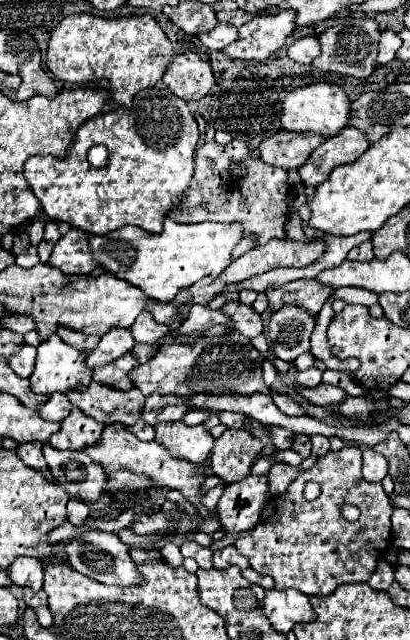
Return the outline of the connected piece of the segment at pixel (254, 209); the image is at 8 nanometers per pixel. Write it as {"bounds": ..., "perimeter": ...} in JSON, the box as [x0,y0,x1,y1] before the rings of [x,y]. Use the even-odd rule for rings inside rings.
{"bounds":[168,140,290,246],"perimeter":[[[232,140],[226,146],[220,146],[216,142],[206,142],[202,148],[196,150],[196,164],[194,164],[194,178],[190,186],[184,192],[184,202],[180,208],[174,208],[168,216],[176,222],[238,222],[242,224],[242,230],[246,236],[256,236],[256,246],[266,244],[272,238],[286,240],[284,224],[288,220],[288,192],[290,186],[286,184],[286,170],[274,168],[264,164],[256,152],[250,152],[248,146],[240,140]],[[240,160],[248,168],[248,176],[232,182],[230,188],[222,190],[220,180],[232,180],[228,174],[228,164]]]}

